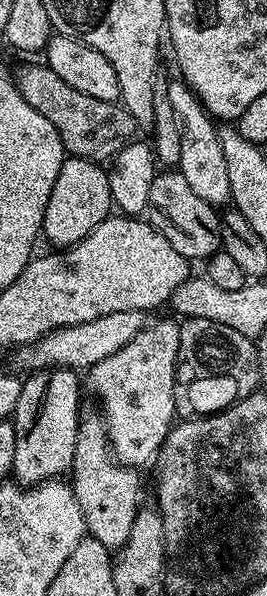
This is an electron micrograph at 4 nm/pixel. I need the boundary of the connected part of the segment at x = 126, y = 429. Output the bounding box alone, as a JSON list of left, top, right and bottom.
[85,318,179,469]

